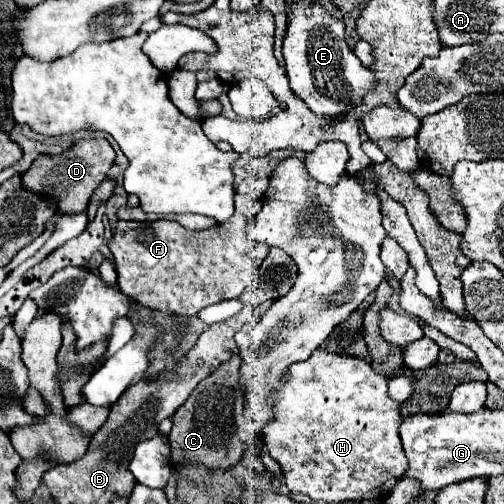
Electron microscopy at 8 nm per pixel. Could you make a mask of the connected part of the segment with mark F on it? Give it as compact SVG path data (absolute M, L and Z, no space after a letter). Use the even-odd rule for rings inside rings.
M237 193L235 215L231 215L225 223L217 223L215 227L205 231L189 231L175 221L117 221L115 235L109 241L109 249L115 257L121 291L151 309L179 315L183 317L183 321L191 315L197 315L197 311L207 305L239 297L257 279L259 265L267 257L269 249L267 245L261 245L251 237L251 221L259 211L259 197Z

